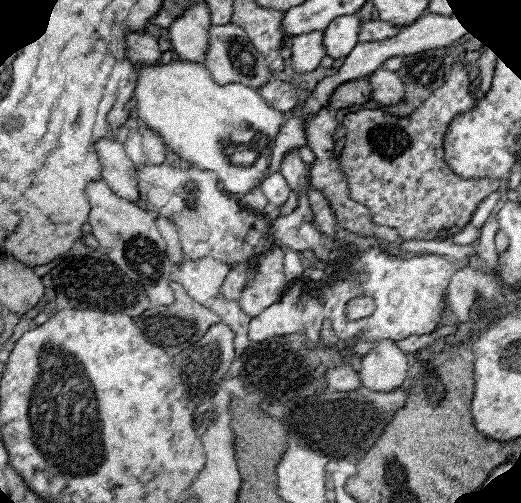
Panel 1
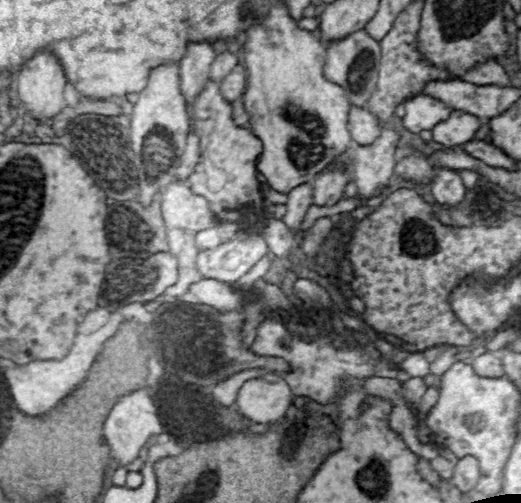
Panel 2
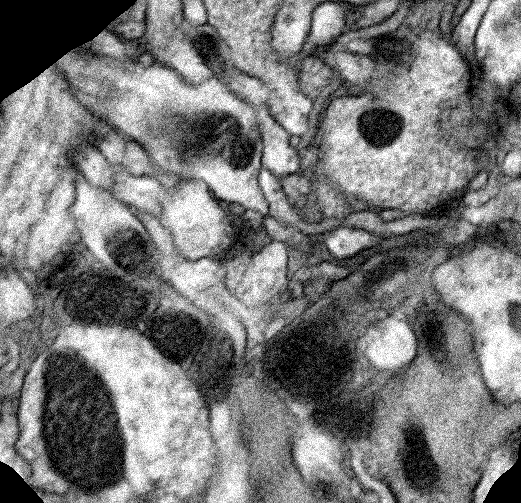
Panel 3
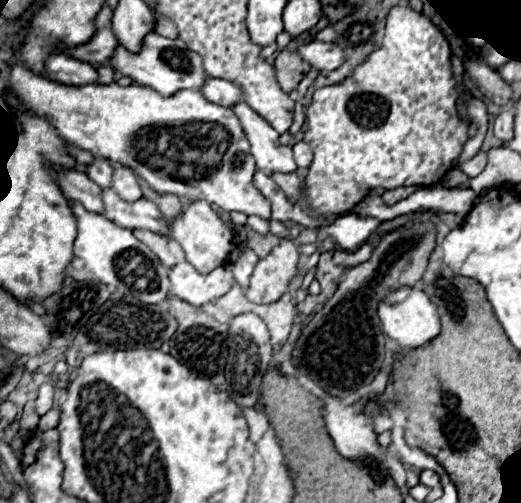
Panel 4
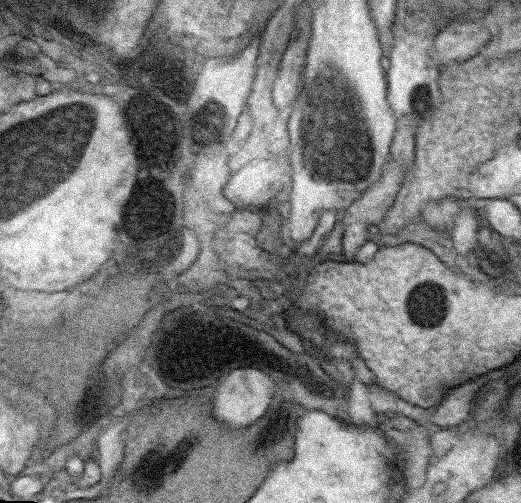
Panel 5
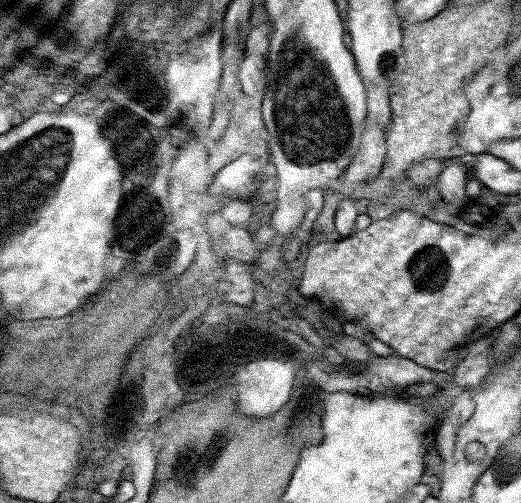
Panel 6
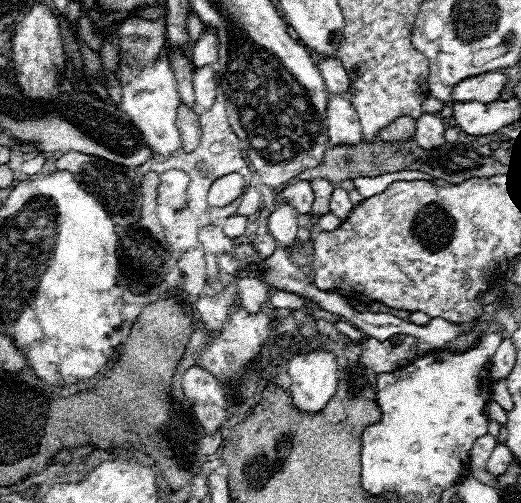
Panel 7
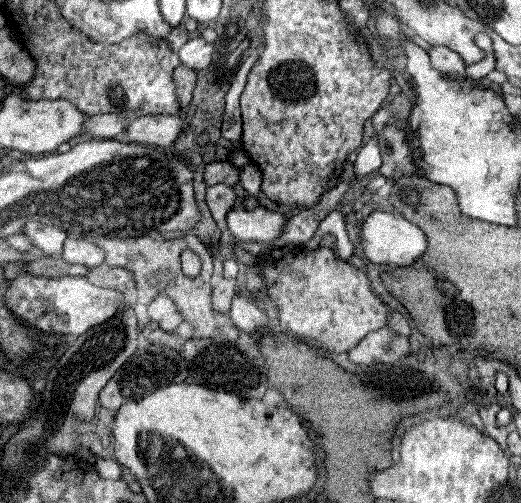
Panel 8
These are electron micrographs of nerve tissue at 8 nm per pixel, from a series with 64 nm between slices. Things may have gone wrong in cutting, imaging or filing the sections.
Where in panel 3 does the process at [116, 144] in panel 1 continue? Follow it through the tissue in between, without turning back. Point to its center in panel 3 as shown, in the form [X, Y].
[94, 168]

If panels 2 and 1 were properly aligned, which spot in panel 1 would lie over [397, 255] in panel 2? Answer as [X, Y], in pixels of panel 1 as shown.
[386, 167]

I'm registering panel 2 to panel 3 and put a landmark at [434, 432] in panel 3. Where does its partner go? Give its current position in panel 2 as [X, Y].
[230, 485]

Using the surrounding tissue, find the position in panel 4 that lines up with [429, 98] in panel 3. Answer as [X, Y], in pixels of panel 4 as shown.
[411, 74]

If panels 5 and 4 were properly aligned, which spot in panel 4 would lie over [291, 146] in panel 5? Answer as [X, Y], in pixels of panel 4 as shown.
[178, 195]

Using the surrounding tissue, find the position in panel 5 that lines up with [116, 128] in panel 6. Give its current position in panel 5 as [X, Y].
[141, 114]

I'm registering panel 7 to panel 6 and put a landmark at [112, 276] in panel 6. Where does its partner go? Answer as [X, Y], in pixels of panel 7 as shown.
[132, 323]

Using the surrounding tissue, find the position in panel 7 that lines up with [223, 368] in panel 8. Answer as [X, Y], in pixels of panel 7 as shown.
[138, 254]

